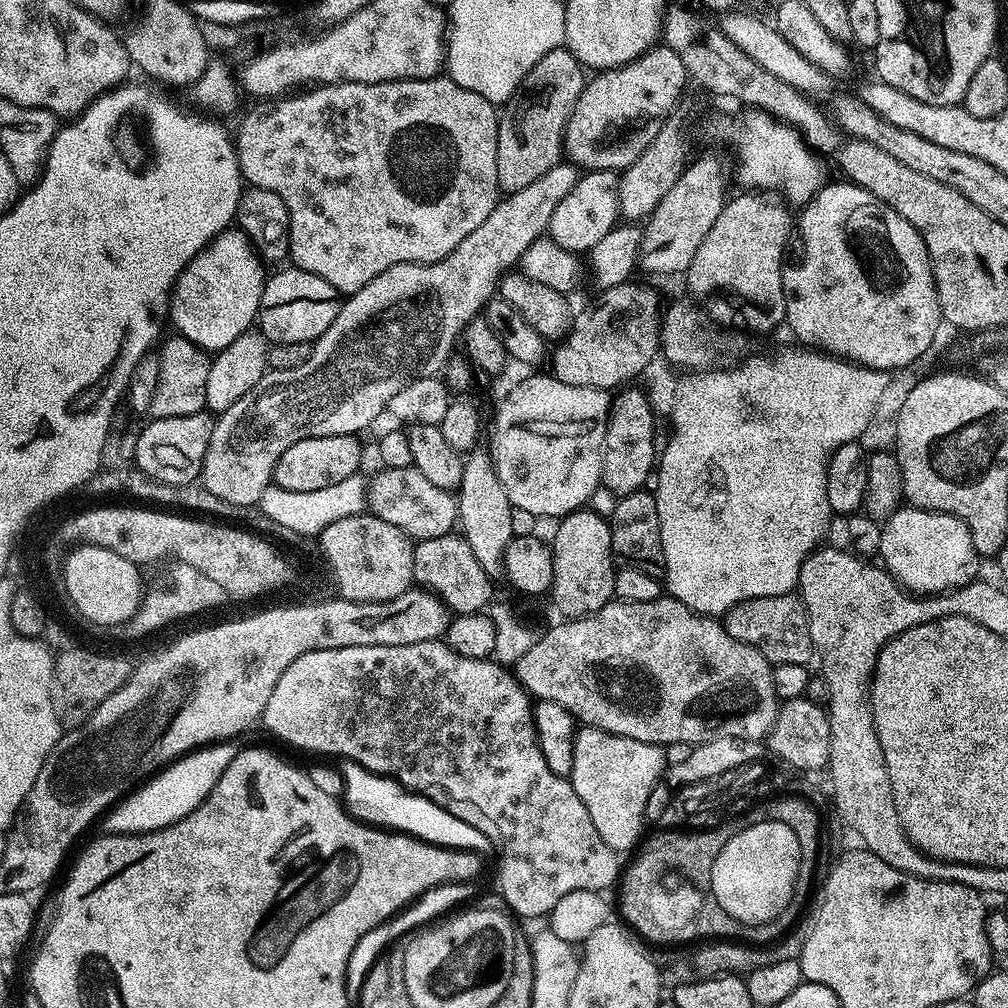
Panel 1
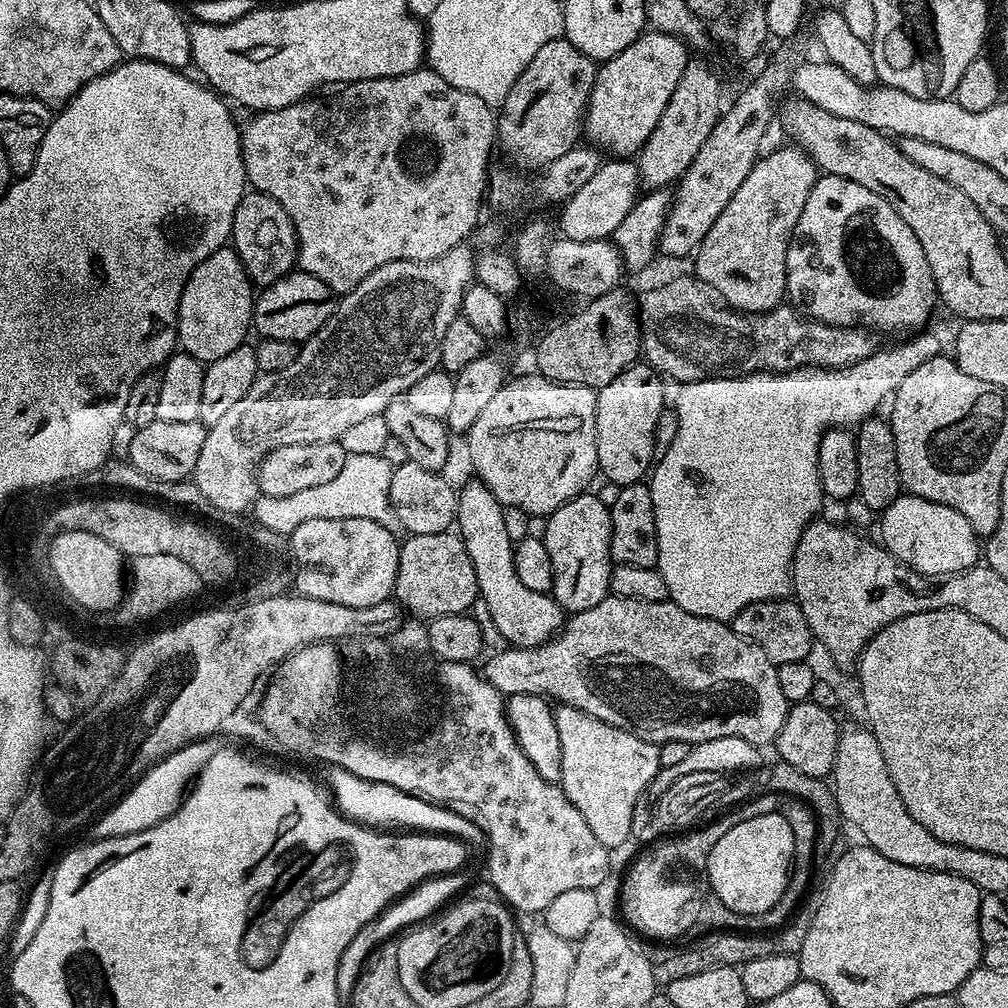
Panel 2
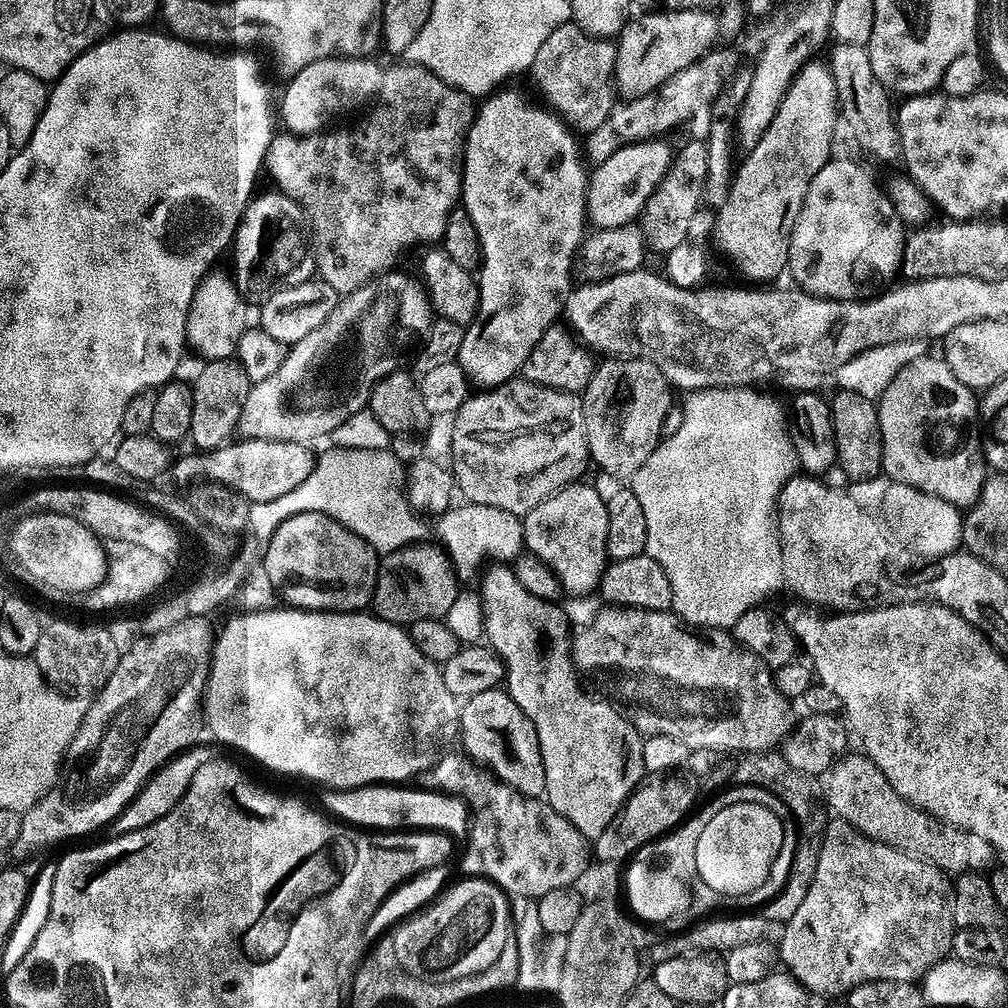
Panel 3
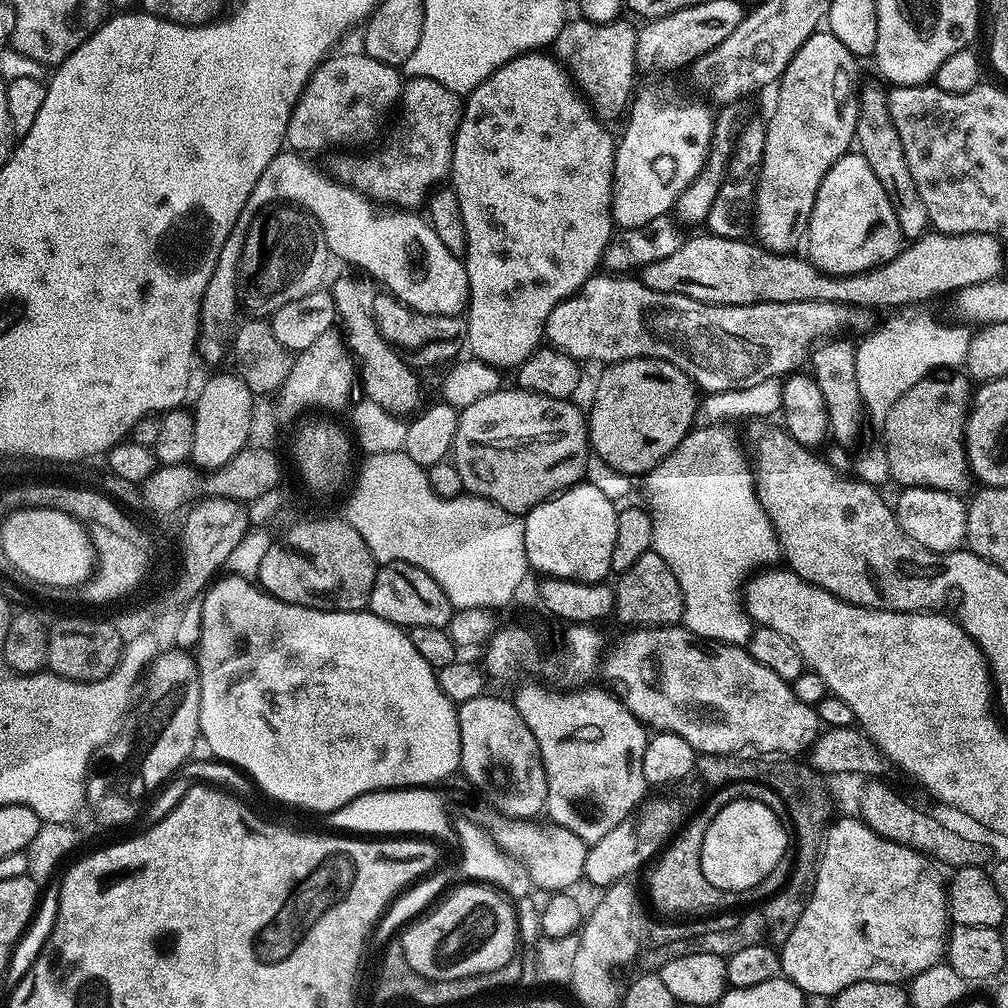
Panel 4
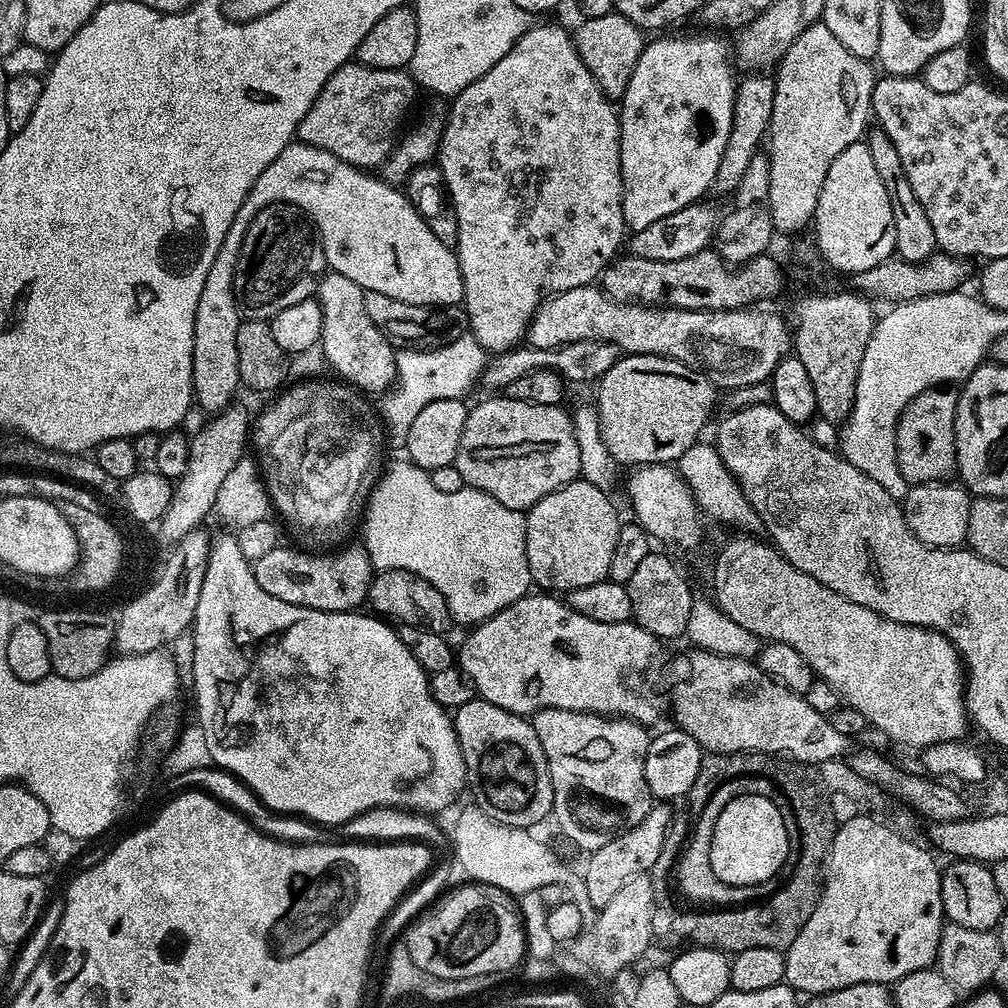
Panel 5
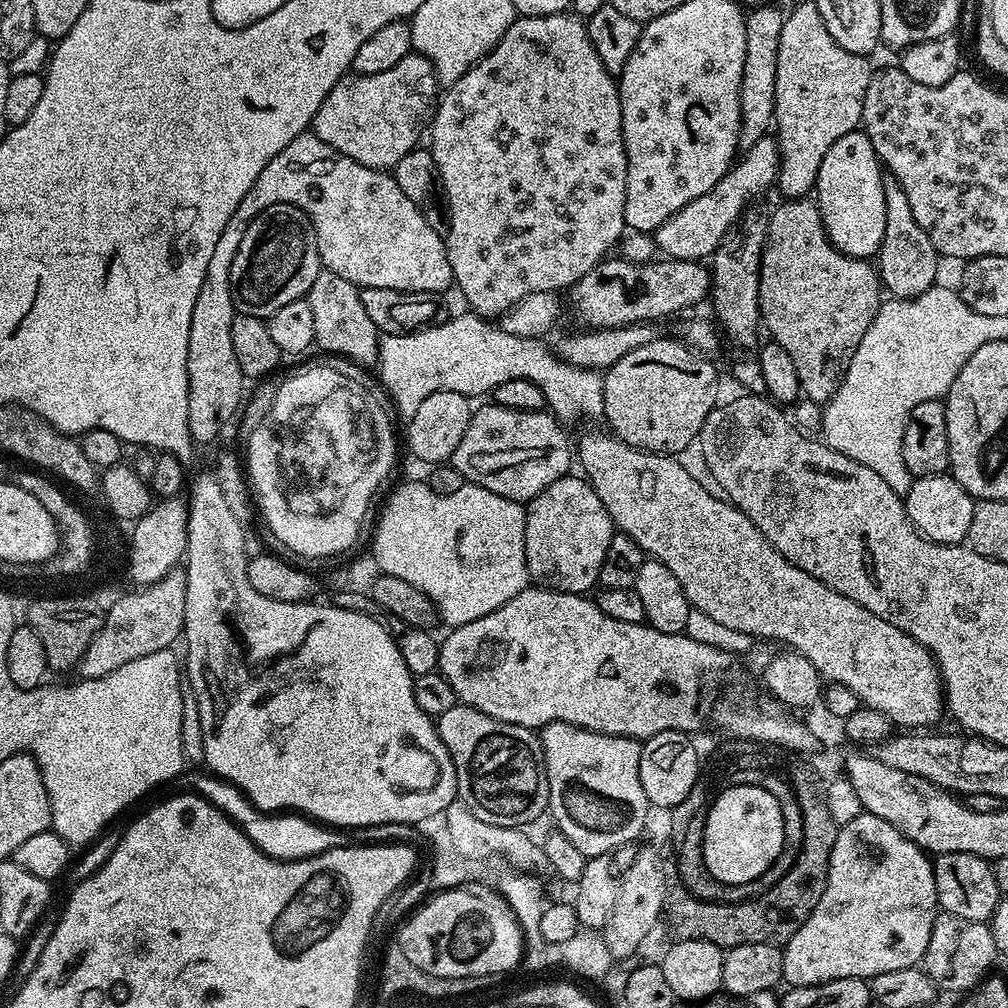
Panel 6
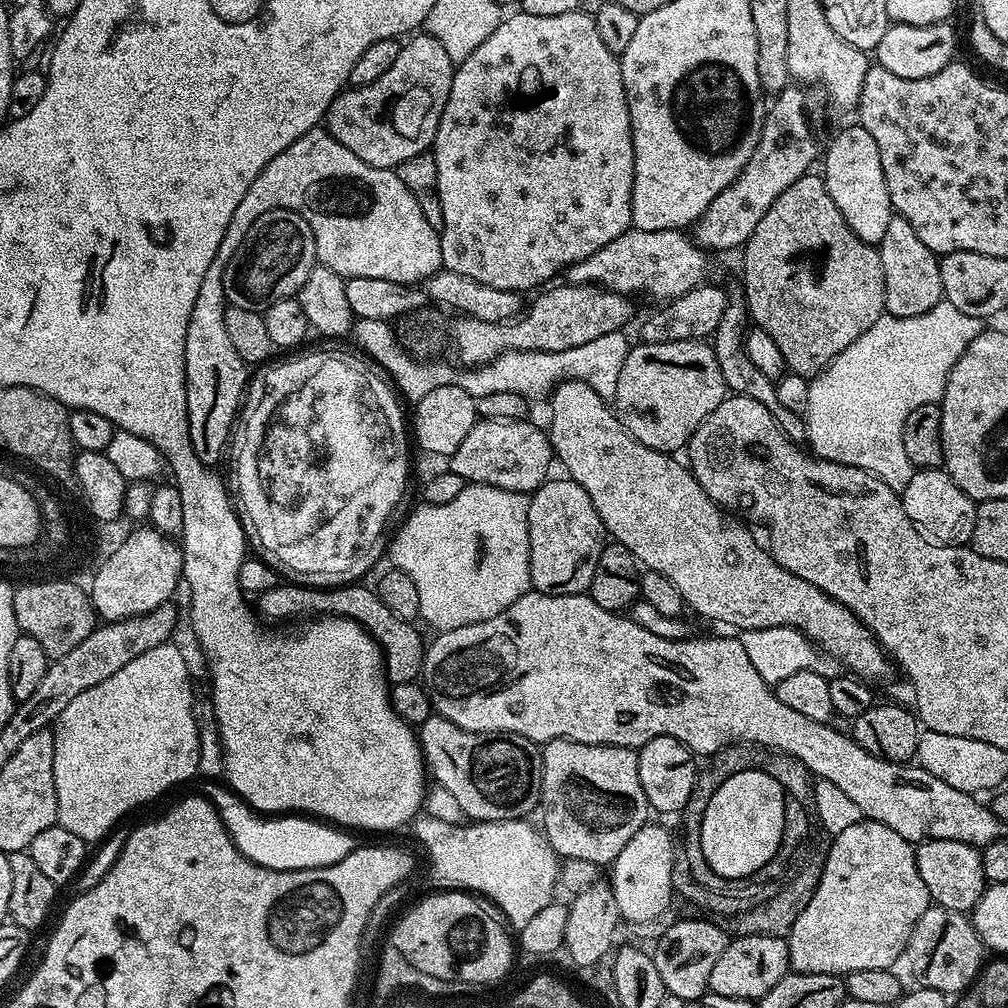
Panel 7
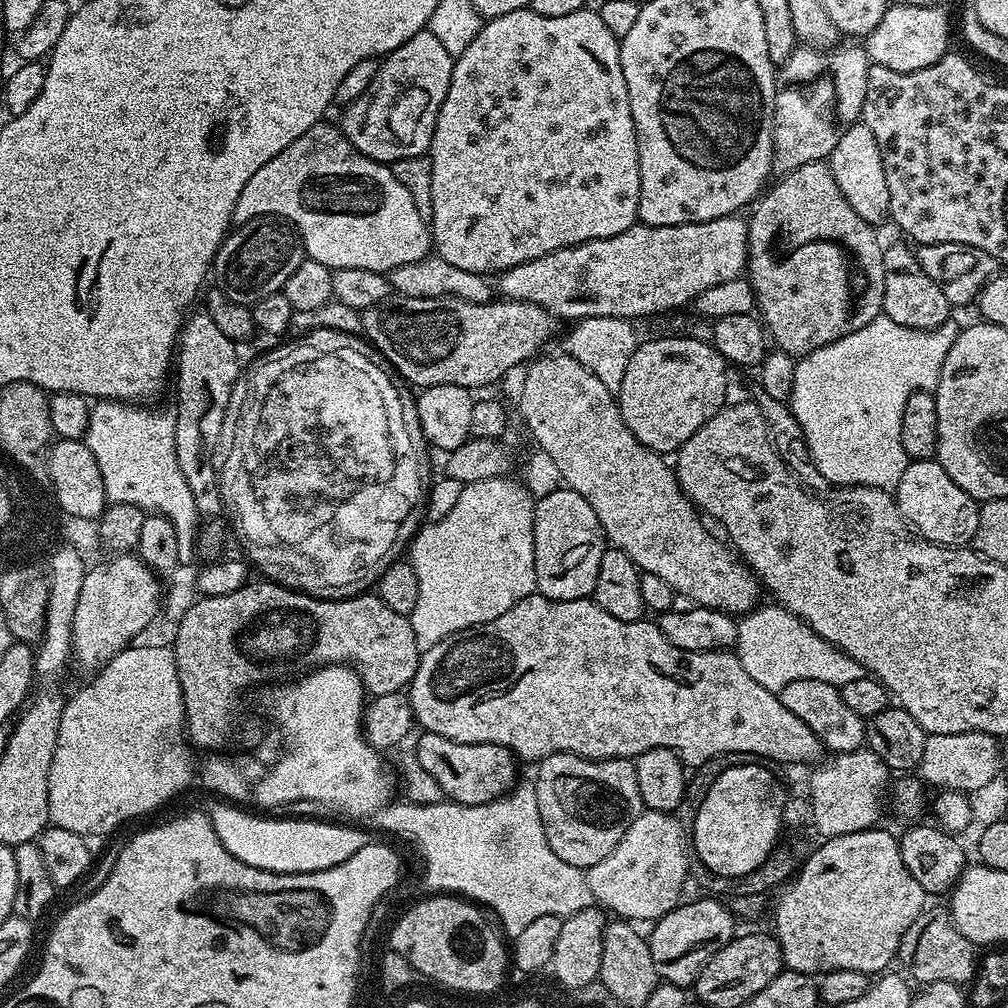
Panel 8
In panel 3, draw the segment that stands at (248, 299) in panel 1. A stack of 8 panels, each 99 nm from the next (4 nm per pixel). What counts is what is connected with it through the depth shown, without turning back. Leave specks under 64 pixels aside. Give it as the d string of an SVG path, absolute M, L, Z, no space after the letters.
M211 272L195 288L190 310L187 312L187 345L205 361L231 359L236 353L241 336L248 327L247 301L228 275Z

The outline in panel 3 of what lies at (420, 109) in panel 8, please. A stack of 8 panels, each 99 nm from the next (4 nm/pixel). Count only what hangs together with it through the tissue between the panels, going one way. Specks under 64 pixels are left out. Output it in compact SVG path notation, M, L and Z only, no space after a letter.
M330 56L304 66L285 83L288 85L280 96L278 116L279 119L280 116L284 119L283 127L294 136L309 136L311 132L321 131L327 125L324 124L327 120L332 120L351 108L363 109L382 86L384 68L373 62L370 58Z

